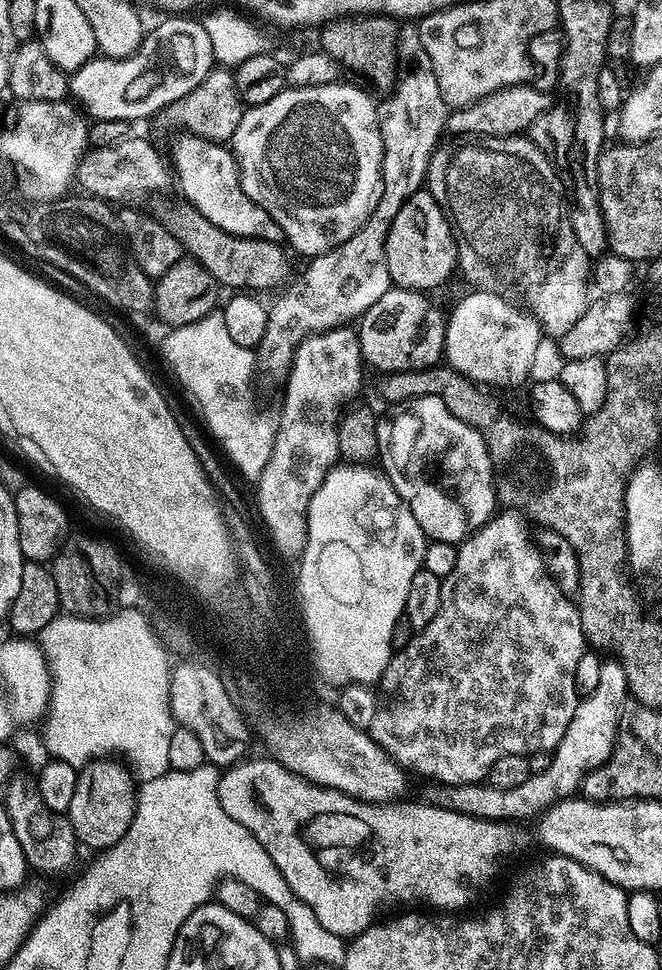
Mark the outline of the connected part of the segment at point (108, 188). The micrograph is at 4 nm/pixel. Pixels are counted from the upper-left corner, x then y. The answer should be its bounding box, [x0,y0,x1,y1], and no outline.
[75,134,170,202]

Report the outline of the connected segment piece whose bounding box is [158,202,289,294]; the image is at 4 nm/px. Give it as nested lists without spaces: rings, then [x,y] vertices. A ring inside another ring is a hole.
[[[187,202],[179,203],[166,205],[158,212],[158,218],[164,223],[166,230],[170,230],[174,238],[178,238],[181,249],[206,270],[210,270],[217,284],[225,289],[232,288],[228,290],[251,290],[260,294],[263,288],[285,283],[284,275],[288,272],[289,253],[284,253],[277,241],[256,240],[252,236],[235,236],[214,226],[214,222],[207,220],[194,205]]]

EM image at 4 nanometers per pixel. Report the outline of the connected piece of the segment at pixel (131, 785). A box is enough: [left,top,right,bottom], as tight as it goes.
[66,758,138,850]

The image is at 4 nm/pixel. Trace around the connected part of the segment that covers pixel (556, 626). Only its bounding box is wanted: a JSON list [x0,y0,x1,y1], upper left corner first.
[370,510,586,784]

